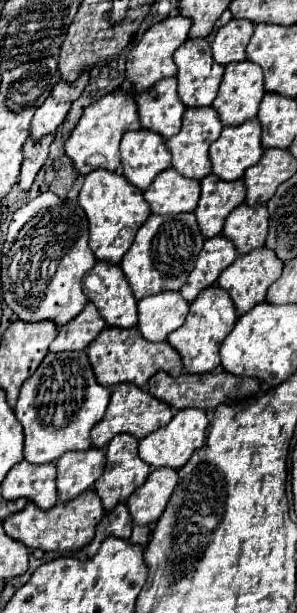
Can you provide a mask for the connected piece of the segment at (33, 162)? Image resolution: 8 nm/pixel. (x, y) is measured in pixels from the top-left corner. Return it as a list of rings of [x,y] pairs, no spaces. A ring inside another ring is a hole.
[[[47,134],[39,140],[33,140],[29,136],[29,140],[25,142],[25,148],[23,148],[23,154],[25,154],[25,160],[23,160],[23,166],[21,166],[21,176],[19,176],[19,186],[23,190],[29,190],[39,168],[43,166],[43,162],[47,160],[47,154],[49,154],[49,144],[55,140],[55,134]]]

